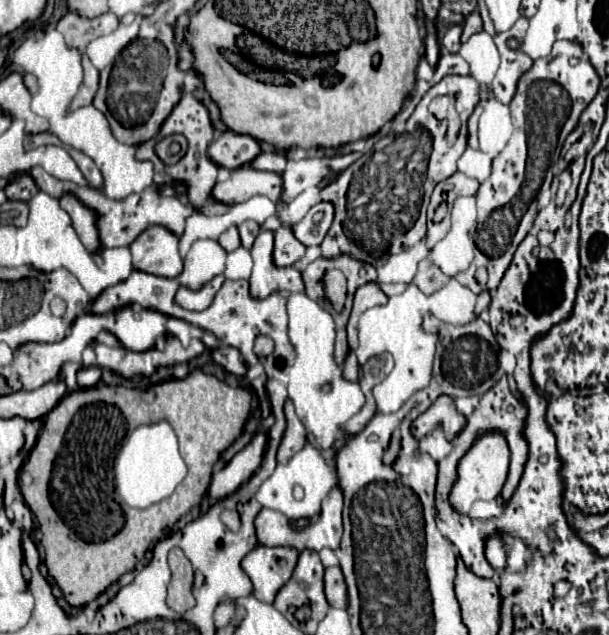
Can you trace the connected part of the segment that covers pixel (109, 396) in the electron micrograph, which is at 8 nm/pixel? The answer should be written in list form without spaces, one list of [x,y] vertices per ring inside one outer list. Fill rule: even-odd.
[[[192,369],[184,379],[168,379],[168,381],[164,381],[164,383],[152,385],[152,387],[146,389],[146,391],[142,391],[142,389],[130,389],[130,387],[124,387],[124,385],[118,385],[118,387],[116,387],[116,385],[96,385],[96,387],[92,387],[92,389],[78,389],[78,391],[68,393],[68,395],[44,417],[44,427],[42,427],[42,433],[38,435],[36,447],[32,449],[32,453],[28,455],[26,465],[22,467],[22,471],[24,471],[32,481],[30,481],[30,483],[20,483],[20,491],[22,491],[24,501],[28,503],[30,511],[34,513],[34,517],[36,517],[36,521],[38,521],[42,533],[44,533],[44,535],[42,535],[42,547],[44,547],[44,551],[46,551],[44,563],[46,563],[46,567],[48,567],[48,575],[54,577],[54,581],[58,583],[58,587],[62,589],[62,593],[64,593],[64,597],[66,597],[66,601],[68,601],[70,605],[76,607],[76,605],[86,605],[86,603],[90,603],[90,601],[96,599],[102,591],[106,591],[112,583],[116,583],[116,581],[120,579],[120,575],[132,571],[132,569],[136,567],[136,563],[144,557],[144,553],[148,551],[148,547],[154,545],[156,541],[160,541],[160,539],[164,537],[168,525],[174,525],[182,515],[186,515],[194,505],[200,503],[200,499],[204,497],[204,493],[206,493],[206,489],[208,489],[208,483],[210,483],[210,477],[212,477],[212,467],[214,467],[214,463],[218,461],[220,453],[222,453],[226,447],[230,447],[234,439],[240,437],[242,425],[244,425],[244,421],[248,419],[250,399],[252,399],[252,397],[250,397],[250,393],[248,393],[246,389],[242,389],[242,387],[230,387],[226,381],[220,381],[220,379],[216,379],[214,375],[204,373],[202,369]],[[156,419],[166,419],[166,421],[172,425],[172,429],[176,431],[178,441],[180,441],[180,453],[182,453],[182,457],[184,457],[184,461],[186,461],[186,465],[188,465],[188,475],[184,477],[184,481],[176,487],[176,491],[174,491],[168,499],[164,499],[164,501],[160,501],[160,503],[156,503],[156,505],[152,505],[152,507],[148,507],[148,509],[126,507],[126,505],[122,505],[120,499],[116,499],[116,491],[114,491],[114,459],[116,459],[116,455],[118,455],[118,451],[120,451],[120,447],[122,447],[122,441],[124,441],[126,435],[130,433],[130,429],[134,429],[138,423],[156,421]]]

